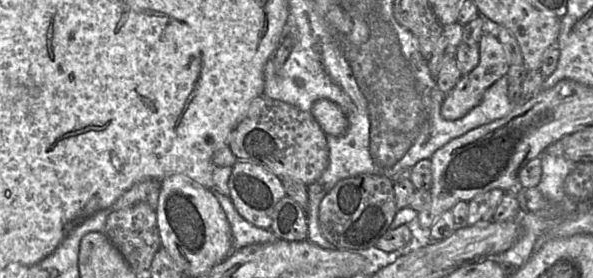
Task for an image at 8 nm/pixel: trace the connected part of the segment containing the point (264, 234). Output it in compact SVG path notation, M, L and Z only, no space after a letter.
M214 192L214 195L224 210L230 224L233 249L252 244L270 243L277 240L270 229L258 228L241 217L229 197L223 196L217 192Z

